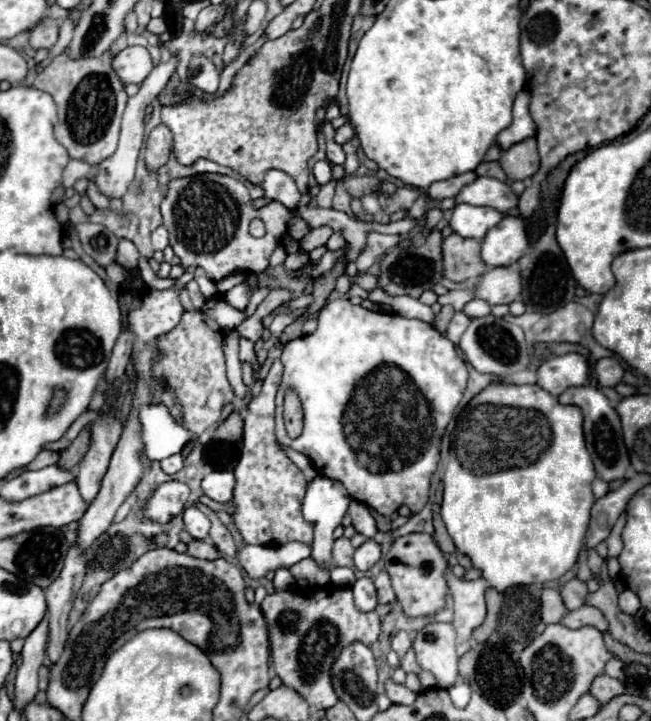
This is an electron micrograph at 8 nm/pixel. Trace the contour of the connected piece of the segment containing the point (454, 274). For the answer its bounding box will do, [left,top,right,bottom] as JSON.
[443,233,487,283]

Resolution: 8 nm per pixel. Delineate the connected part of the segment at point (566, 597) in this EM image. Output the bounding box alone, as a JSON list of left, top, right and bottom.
[561,579,589,609]

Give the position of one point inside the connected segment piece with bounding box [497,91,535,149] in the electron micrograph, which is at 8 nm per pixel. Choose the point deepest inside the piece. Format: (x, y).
(522, 127)

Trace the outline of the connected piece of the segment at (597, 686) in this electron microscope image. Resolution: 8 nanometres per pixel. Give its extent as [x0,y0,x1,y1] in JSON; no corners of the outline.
[589,675,627,705]

